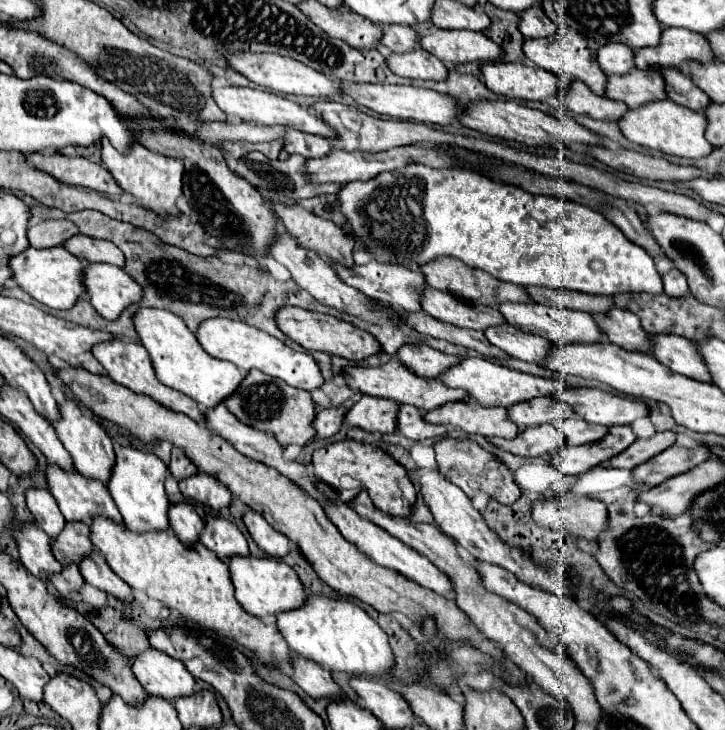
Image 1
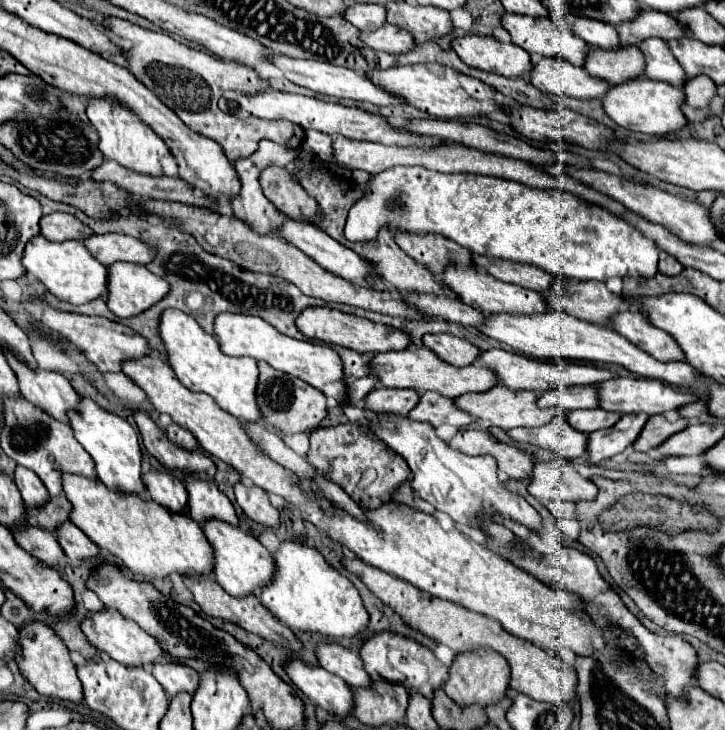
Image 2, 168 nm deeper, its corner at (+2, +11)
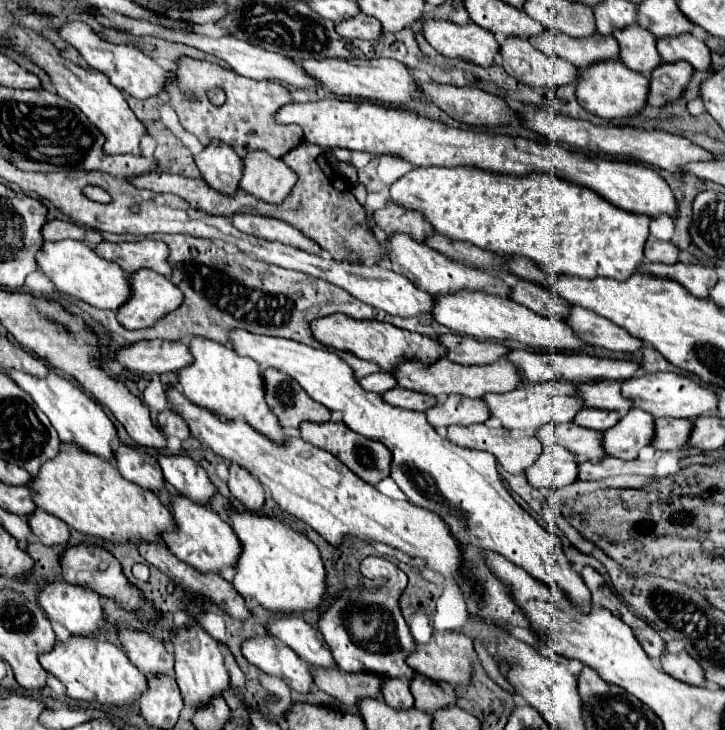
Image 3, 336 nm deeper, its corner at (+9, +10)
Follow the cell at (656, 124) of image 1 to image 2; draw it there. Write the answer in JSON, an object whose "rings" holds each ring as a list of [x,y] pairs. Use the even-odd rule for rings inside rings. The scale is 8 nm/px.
{"rings":[[[636,78],[628,80],[624,84],[612,86],[606,96],[602,98],[606,114],[622,128],[634,130],[634,132],[644,132],[644,134],[656,134],[656,136],[666,136],[672,132],[682,130],[688,120],[682,112],[684,106],[684,90],[674,88],[666,82],[654,82],[650,78]]]}

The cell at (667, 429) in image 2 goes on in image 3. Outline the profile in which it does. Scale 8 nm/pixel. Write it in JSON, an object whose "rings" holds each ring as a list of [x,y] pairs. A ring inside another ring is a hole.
{"rings":[[[657,419],[655,421],[655,449],[681,449],[689,443],[693,431],[691,421],[683,419]]]}

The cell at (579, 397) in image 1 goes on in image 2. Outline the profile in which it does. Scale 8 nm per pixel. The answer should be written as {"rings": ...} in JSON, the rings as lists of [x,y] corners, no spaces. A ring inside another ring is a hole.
{"rings":[[[610,378],[610,380],[598,382],[596,396],[598,396],[598,408],[620,412],[620,414],[632,414],[632,412],[662,414],[666,410],[676,410],[692,400],[690,394],[676,392],[672,386],[662,384],[660,380],[634,380],[634,378]]]}

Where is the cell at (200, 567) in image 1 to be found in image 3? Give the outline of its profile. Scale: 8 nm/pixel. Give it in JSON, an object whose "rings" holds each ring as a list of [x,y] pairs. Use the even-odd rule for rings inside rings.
{"rings":[[[61,443],[59,453],[41,465],[39,475],[31,477],[27,487],[33,491],[31,499],[35,501],[35,505],[39,509],[63,519],[69,527],[73,527],[85,535],[95,535],[95,537],[107,539],[111,543],[125,543],[125,541],[137,543],[141,539],[153,541],[153,543],[163,543],[161,533],[175,527],[171,511],[165,505],[161,505],[161,501],[157,499],[157,495],[153,491],[143,489],[131,481],[125,481],[113,463],[103,461],[101,457],[79,449],[79,445],[75,445],[75,443]]]}

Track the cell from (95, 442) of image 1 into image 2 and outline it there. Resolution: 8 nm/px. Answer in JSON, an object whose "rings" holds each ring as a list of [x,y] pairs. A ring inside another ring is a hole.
{"rings":[[[6,352],[6,358],[10,360],[10,366],[18,376],[22,396],[46,414],[50,414],[54,420],[70,426],[68,412],[80,406],[80,398],[76,390],[70,386],[70,382],[60,372],[50,372],[42,368],[30,370],[26,364],[10,356],[10,352]]]}

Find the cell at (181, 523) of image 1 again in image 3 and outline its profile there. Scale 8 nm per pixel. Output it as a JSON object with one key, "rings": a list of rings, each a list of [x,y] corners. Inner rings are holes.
{"rings":[[[121,443],[113,449],[113,459],[115,459],[119,473],[127,481],[137,483],[139,487],[151,489],[151,491],[163,489],[165,479],[163,479],[163,473],[159,469],[159,463],[147,451],[133,449],[133,447]]]}

